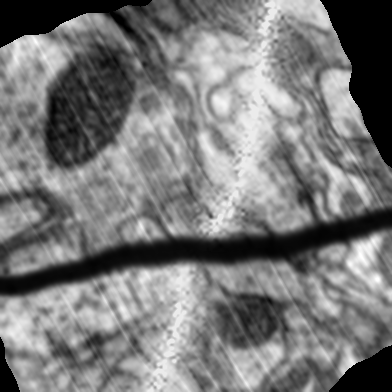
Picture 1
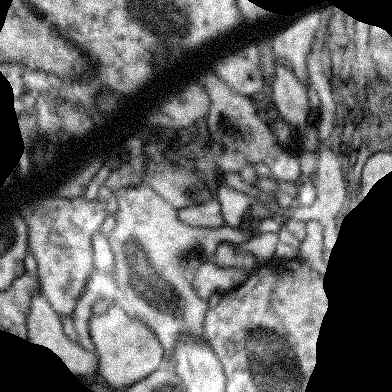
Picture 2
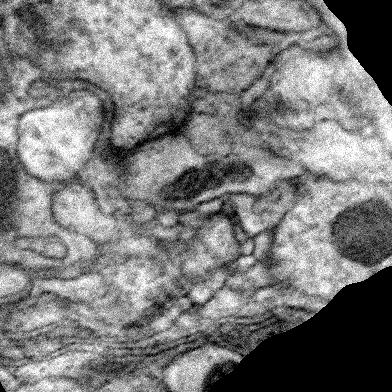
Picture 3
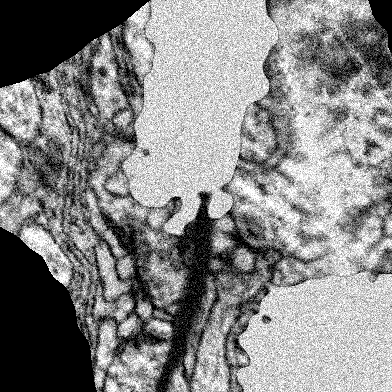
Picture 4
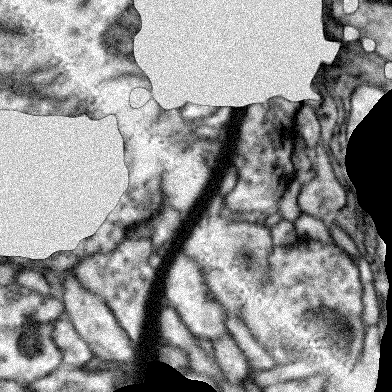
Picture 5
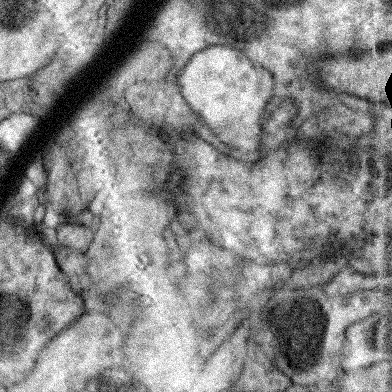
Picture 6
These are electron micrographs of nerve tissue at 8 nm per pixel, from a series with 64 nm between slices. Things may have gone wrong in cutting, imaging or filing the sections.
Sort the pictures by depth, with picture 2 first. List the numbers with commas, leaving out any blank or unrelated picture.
2, 6, 3, 4, 5, 1

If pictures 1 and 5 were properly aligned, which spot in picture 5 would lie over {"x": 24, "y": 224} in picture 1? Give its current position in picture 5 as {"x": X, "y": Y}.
{"x": 26, "y": 65}

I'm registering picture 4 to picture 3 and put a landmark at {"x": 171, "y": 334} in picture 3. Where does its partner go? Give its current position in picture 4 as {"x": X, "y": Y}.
{"x": 85, "y": 234}

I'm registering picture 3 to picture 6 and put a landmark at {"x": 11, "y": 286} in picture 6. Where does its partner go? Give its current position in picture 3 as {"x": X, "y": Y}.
{"x": 324, "y": 247}

